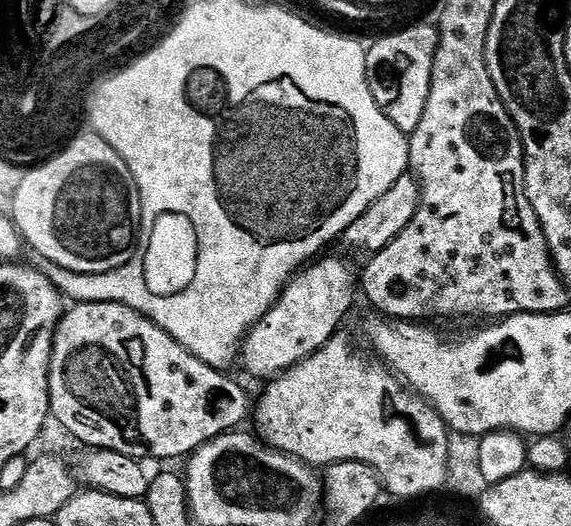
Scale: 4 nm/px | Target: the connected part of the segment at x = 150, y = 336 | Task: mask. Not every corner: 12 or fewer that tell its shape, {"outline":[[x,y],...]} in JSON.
{"outline":[[149,317],[56,322],[50,413],[84,447],[181,457],[254,401]]}

